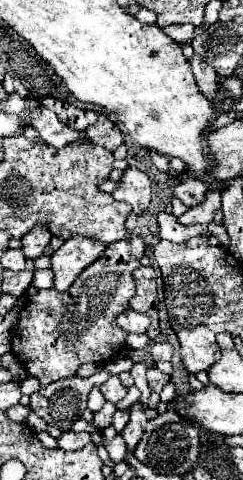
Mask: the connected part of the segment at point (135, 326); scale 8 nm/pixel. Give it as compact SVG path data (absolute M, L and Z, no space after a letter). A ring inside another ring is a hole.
M125 311L117 317L117 325L125 331L125 333L145 333L147 327L149 327L151 319L143 313L137 313L137 311Z

